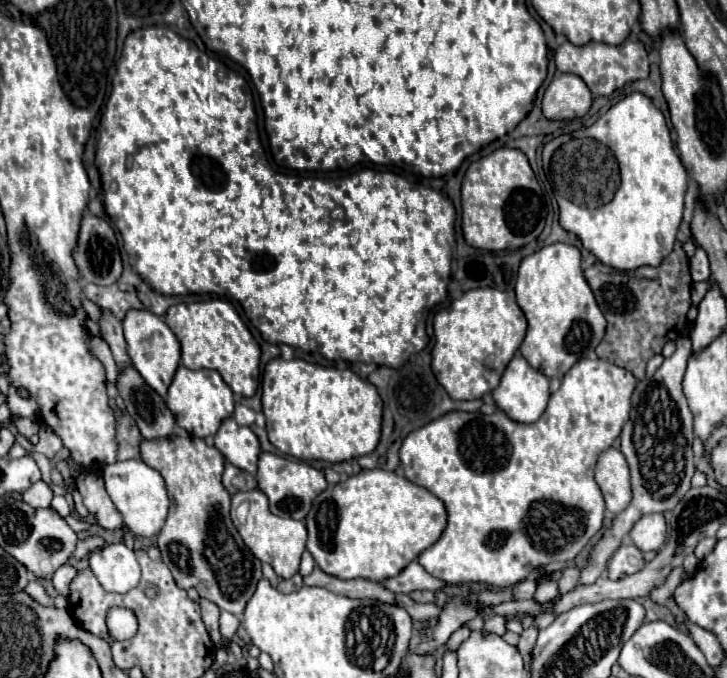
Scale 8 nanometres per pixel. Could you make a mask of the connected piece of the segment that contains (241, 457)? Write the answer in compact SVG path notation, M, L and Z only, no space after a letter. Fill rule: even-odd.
M233 417L225 419L215 433L215 447L223 453L223 457L239 469L249 473L257 471L257 457L261 453L259 439L249 427L241 427Z

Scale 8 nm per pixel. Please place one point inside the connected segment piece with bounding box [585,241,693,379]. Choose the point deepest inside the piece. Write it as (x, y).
(645, 309)

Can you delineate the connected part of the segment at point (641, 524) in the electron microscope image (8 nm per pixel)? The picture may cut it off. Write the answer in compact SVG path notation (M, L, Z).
M663 513L643 515L631 529L629 537L641 551L657 551L663 547L667 525Z

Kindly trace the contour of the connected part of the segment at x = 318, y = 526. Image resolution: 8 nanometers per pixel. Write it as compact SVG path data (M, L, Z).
M363 469L361 473L351 475L345 483L329 485L321 495L317 495L305 525L309 531L307 551L325 573L339 579L363 577L369 581L383 581L397 575L407 563L415 561L421 551L441 537L447 525L447 511L443 501L425 487L413 485L405 477L397 477L385 469Z

